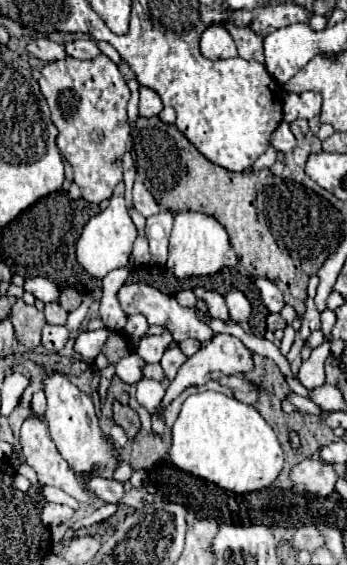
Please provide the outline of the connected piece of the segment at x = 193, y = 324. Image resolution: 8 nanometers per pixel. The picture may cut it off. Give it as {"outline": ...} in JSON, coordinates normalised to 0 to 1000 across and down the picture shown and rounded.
{"outline":[[[357,503],[340,513],[340,531],[346,531],[346,542],[363,556],[415,556],[427,573],[455,573],[455,577],[484,581],[501,595],[501,605],[519,605],[530,598],[559,598],[588,609],[617,598],[611,581],[588,566],[576,566],[565,545],[524,545],[496,524],[478,524],[427,503]]]}

